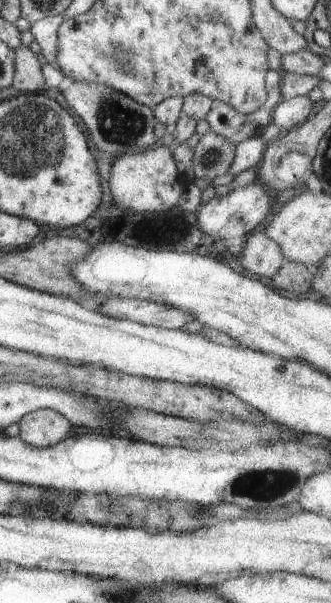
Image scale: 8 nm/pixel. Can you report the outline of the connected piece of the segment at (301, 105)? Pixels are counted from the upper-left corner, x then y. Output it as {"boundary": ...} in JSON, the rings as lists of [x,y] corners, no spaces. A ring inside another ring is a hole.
{"boundary":[[[308,95],[284,99],[272,113],[272,123],[283,132],[301,125],[311,115],[313,102]]]}

